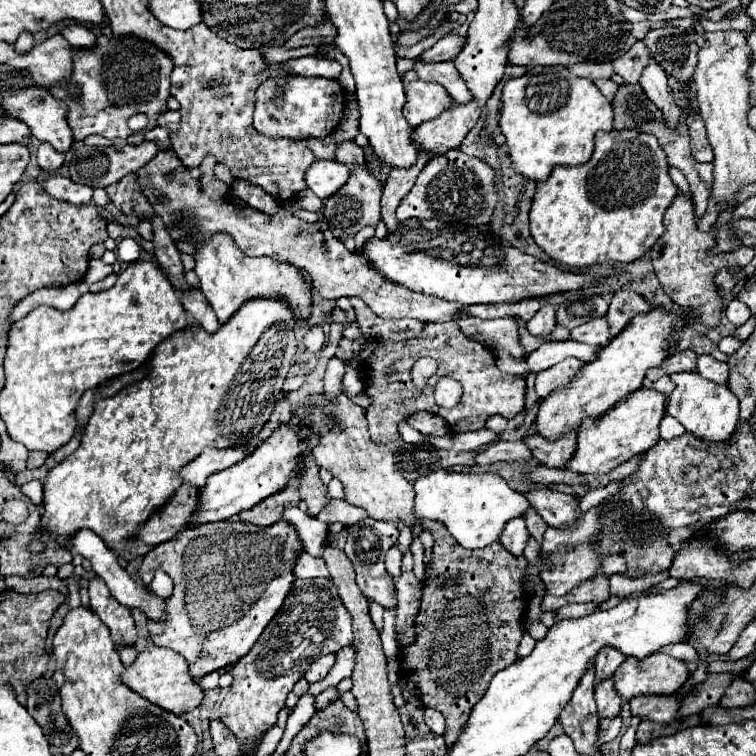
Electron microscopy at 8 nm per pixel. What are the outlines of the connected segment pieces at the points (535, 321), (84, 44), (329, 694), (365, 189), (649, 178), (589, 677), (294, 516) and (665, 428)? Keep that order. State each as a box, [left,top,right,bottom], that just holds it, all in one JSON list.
[[526,304,556,340],[62,24,96,48],[316,688,340,710],[324,164,382,242],[530,130,678,266],[560,668,598,754],[284,506,328,558],[660,416,684,440]]

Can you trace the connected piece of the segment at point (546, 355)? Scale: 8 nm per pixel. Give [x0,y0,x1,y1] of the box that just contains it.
[526,340,596,372]

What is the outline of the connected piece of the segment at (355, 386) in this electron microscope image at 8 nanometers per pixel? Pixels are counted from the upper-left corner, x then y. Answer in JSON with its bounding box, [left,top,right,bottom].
[342,366,364,394]

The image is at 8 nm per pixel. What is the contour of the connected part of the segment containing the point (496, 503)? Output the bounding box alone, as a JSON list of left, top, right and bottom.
[414,470,530,550]

